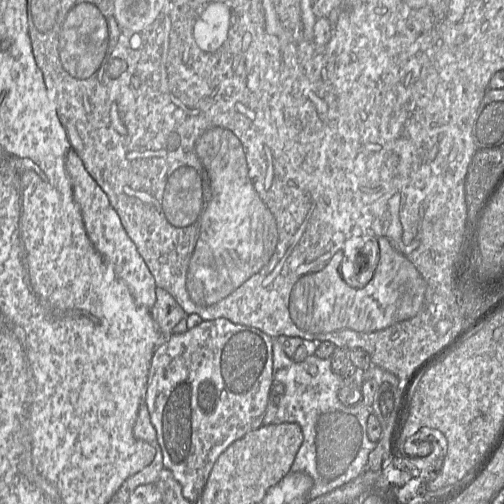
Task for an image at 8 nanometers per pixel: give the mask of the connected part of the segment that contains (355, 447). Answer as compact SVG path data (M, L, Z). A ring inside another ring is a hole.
M273 338L272 347L274 381L279 381L285 386L285 392L277 405L274 423L297 423L301 428L303 442L290 472L303 472L313 479L313 486L308 494L308 499L312 500L347 484L366 470L369 454L377 445L367 435L367 419L373 413L372 406L366 406L361 402L345 406L340 402L338 391L344 379L332 371L330 358L321 359L312 354L302 362L296 363L286 355L277 338ZM310 365L316 365L318 368L315 376L308 372Z

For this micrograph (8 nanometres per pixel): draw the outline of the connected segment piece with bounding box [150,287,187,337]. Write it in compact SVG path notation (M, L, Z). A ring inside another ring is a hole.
M156 287L156 301L150 313L164 337L173 334L174 327L187 316L173 296L161 287Z

